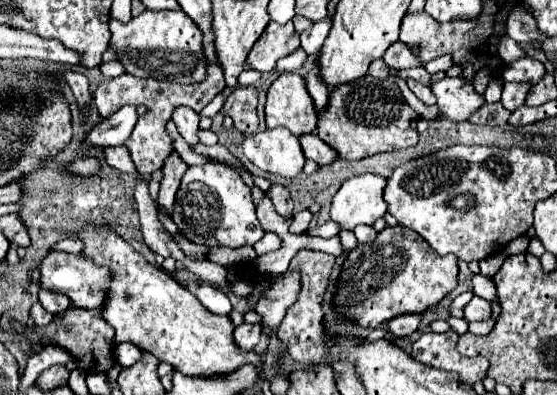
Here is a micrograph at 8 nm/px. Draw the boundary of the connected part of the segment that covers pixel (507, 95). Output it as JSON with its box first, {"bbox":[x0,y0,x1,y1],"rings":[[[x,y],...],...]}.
{"bbox":[501,82,533,112],"rings":[[[505,82],[503,96],[501,96],[503,106],[507,110],[511,110],[511,112],[515,108],[523,106],[525,100],[527,100],[527,96],[529,96],[529,92],[531,92],[531,88],[533,88],[533,84],[529,84],[529,82],[521,82],[521,84],[509,84],[509,82]]]}

